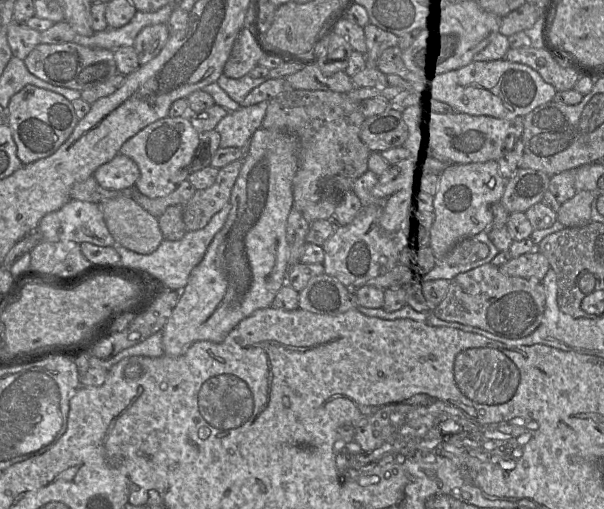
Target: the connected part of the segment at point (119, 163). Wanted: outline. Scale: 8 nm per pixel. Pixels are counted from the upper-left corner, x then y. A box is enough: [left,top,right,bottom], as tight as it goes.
[92,153,140,192]

